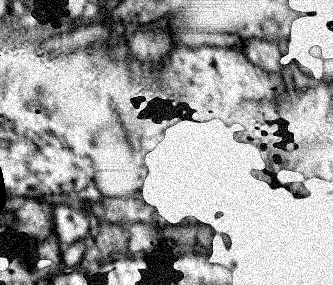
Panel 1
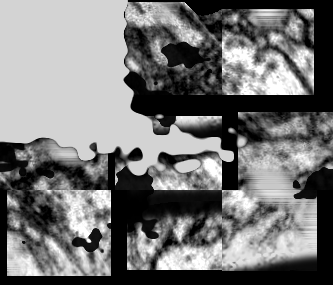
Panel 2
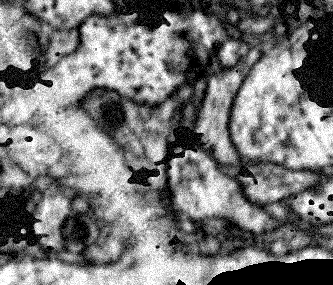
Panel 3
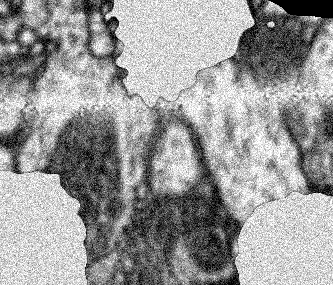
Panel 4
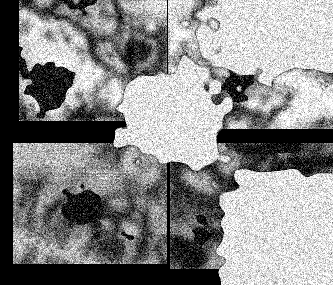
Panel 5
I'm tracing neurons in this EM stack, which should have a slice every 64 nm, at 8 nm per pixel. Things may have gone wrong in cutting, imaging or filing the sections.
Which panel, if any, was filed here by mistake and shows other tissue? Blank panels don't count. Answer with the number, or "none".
4

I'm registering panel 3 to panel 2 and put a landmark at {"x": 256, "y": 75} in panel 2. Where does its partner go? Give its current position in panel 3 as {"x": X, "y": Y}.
{"x": 274, "y": 82}

